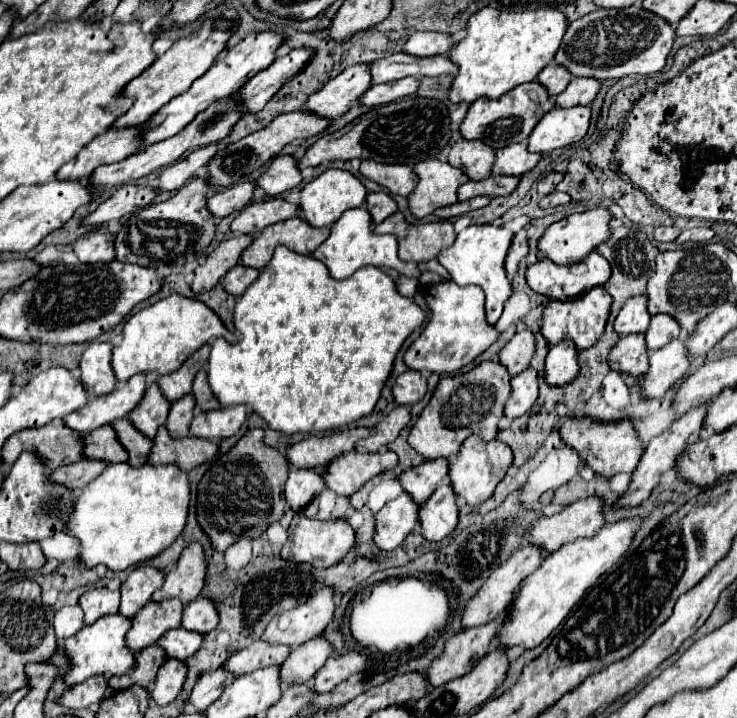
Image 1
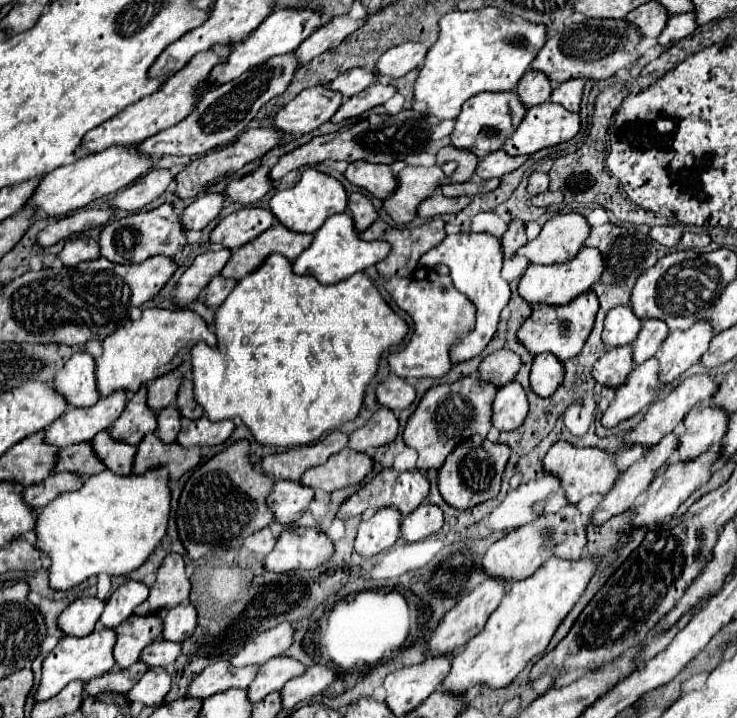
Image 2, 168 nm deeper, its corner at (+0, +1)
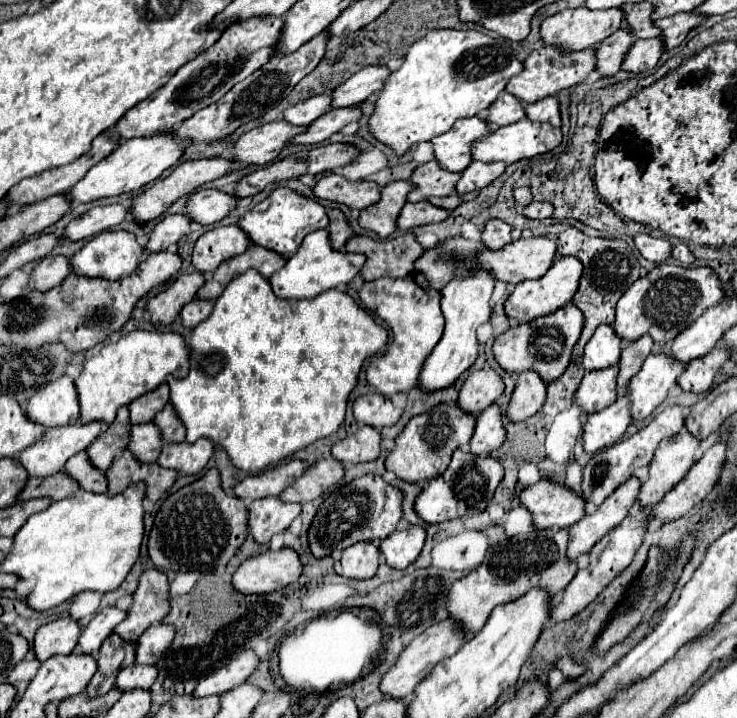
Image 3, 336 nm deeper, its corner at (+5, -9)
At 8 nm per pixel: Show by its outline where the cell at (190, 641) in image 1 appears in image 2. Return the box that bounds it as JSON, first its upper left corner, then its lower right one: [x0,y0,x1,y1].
[141,641,181,669]

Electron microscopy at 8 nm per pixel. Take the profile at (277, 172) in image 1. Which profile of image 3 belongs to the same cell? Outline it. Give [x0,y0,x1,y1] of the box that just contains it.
[186,189,238,225]

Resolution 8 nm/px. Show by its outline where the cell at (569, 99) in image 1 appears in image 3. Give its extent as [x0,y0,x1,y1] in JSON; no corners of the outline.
[526,97,562,127]

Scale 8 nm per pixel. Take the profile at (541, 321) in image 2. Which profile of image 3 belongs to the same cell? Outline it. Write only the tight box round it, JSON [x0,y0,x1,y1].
[494,303,584,381]

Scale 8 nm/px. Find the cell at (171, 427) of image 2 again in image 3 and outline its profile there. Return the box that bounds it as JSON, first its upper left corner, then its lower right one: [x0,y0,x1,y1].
[128,423,162,463]

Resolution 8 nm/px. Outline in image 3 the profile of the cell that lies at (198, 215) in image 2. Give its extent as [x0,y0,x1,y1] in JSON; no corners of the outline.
[146,215,190,251]

